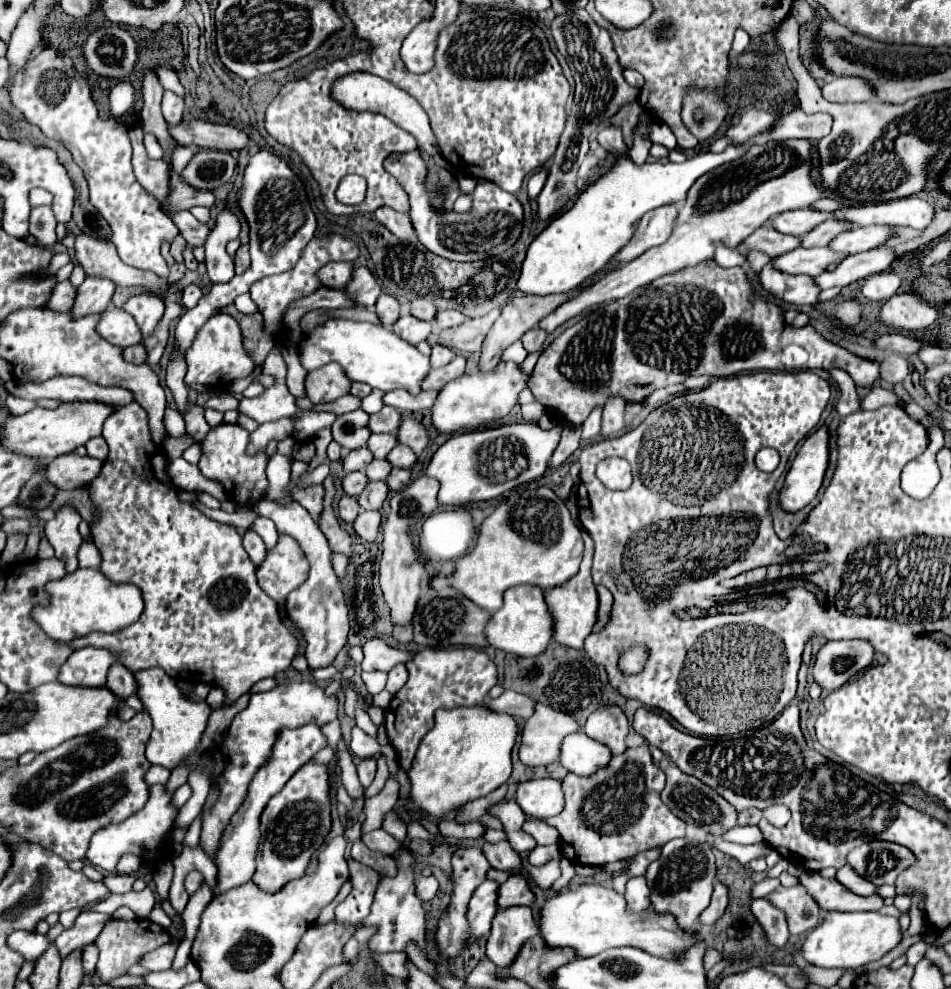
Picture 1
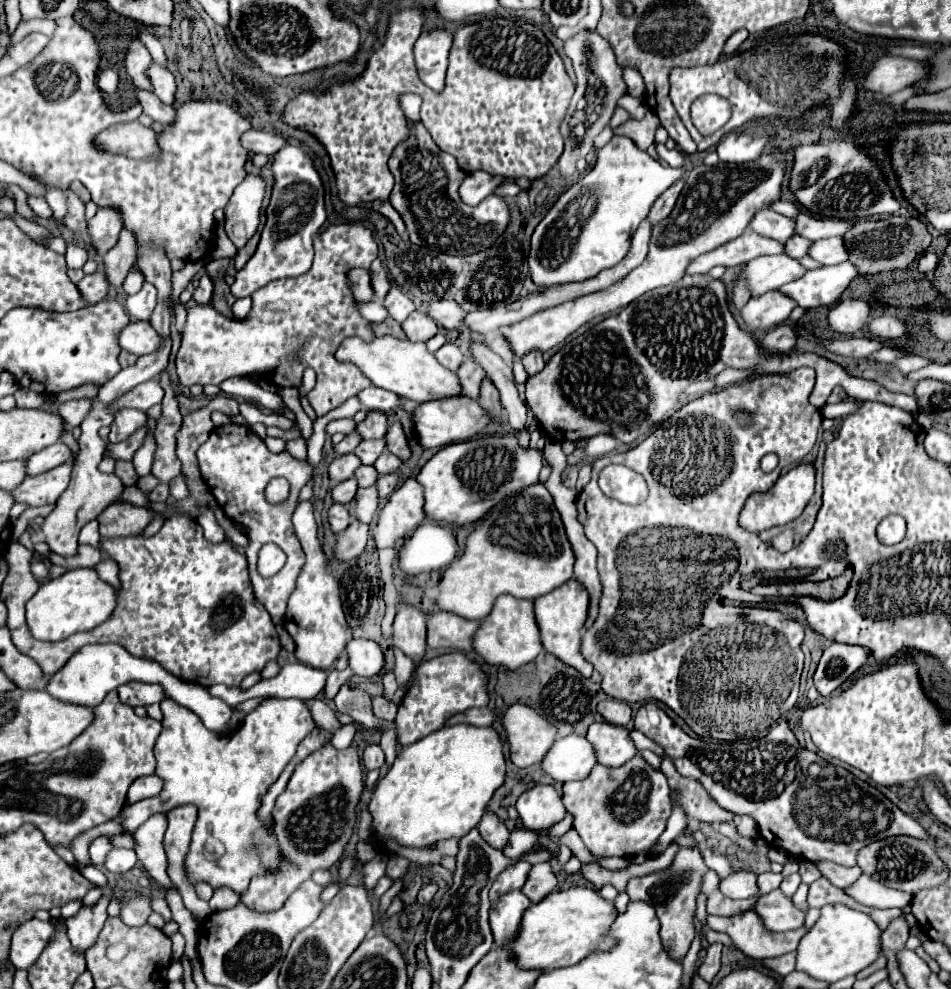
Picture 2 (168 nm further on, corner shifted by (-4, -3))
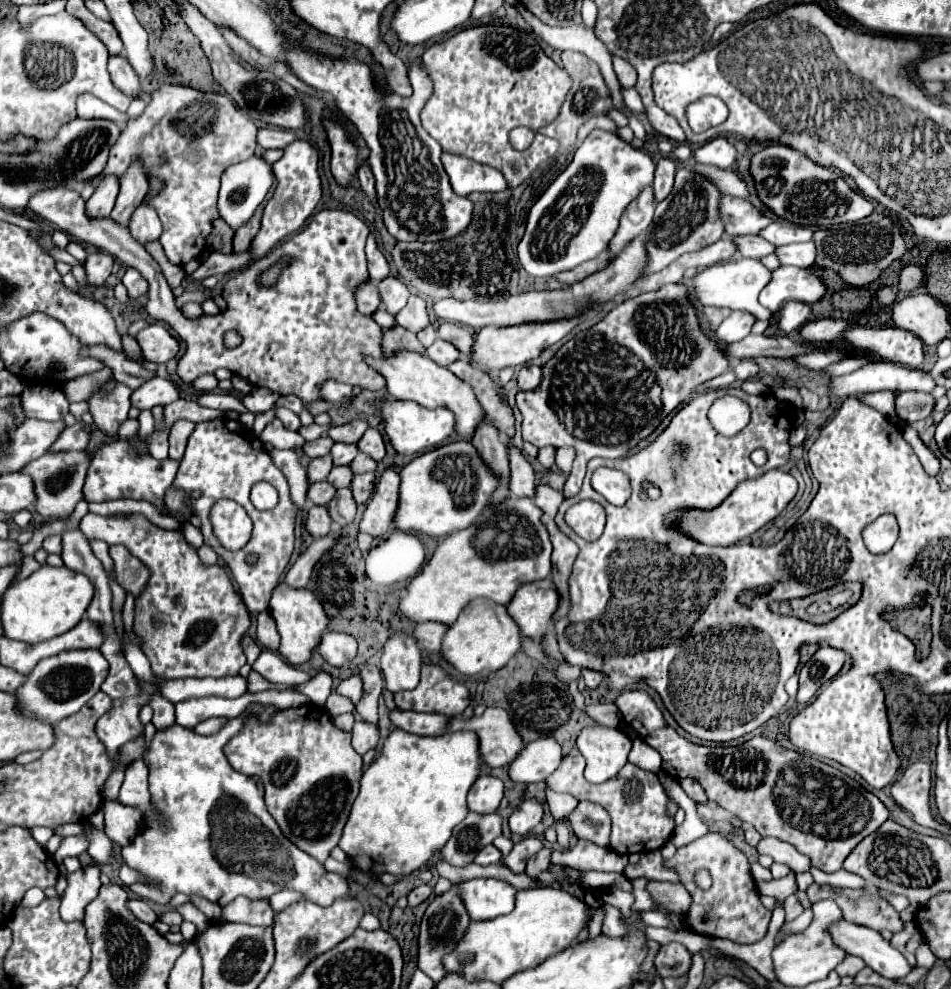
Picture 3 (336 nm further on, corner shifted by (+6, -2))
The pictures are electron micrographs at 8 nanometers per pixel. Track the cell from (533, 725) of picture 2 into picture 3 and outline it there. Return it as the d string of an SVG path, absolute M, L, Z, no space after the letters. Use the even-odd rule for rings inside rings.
M488 707L482 717L454 717L450 721L450 731L458 729L470 729L478 733L480 757L490 767L510 765L512 759L516 759L516 755L520 755L520 751L526 747L512 719L502 709Z

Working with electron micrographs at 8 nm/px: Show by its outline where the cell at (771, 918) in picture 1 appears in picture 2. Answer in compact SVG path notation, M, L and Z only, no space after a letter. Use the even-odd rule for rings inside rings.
M742 912L736 916L706 916L706 924L716 932L726 932L734 944L750 958L776 958L794 952L804 934L772 934L764 930L760 918L754 912Z

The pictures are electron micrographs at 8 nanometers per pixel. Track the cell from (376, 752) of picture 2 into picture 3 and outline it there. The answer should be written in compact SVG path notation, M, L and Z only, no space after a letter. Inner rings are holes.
M366 721L354 723L352 747L356 749L358 755L364 755L370 749L376 749L378 747L378 727L372 723L366 723Z

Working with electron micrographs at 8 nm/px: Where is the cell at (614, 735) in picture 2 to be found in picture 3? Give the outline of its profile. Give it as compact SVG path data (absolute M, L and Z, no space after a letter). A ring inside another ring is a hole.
M592 725L580 731L576 747L586 759L584 777L590 783L612 779L628 761L632 741L618 729Z

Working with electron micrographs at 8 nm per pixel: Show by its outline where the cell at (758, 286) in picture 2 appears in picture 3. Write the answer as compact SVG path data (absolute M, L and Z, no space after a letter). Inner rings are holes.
M732 259L728 263L712 265L694 277L694 295L700 305L730 307L740 311L750 311L758 319L770 319L772 313L758 303L758 293L770 283L772 271L758 259Z

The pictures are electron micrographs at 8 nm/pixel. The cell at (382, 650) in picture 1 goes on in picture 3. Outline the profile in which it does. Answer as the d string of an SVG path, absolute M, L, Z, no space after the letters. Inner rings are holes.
M326 631L322 635L322 641L318 645L318 653L326 659L326 663L330 663L332 667L342 667L350 661L354 661L356 653L358 653L358 643L352 635L346 633L334 633L334 631Z

